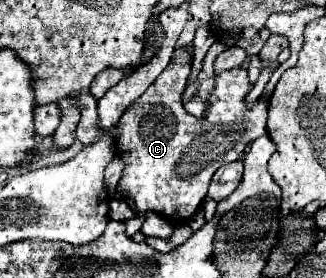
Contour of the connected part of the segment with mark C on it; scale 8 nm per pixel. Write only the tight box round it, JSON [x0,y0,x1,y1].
[115,45,267,237]

